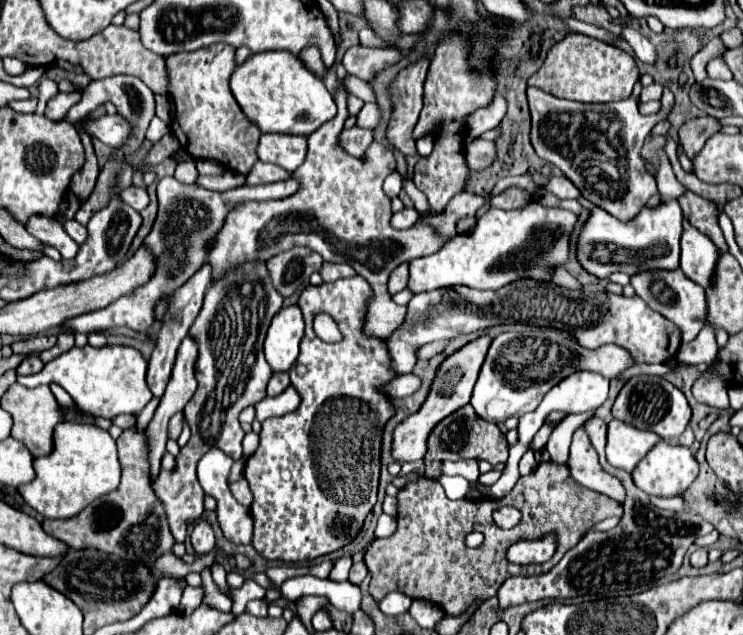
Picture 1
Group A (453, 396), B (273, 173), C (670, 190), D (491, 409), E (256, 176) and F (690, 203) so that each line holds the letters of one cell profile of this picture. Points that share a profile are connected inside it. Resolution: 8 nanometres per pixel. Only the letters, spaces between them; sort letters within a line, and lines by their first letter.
A
B E
C
D
F

